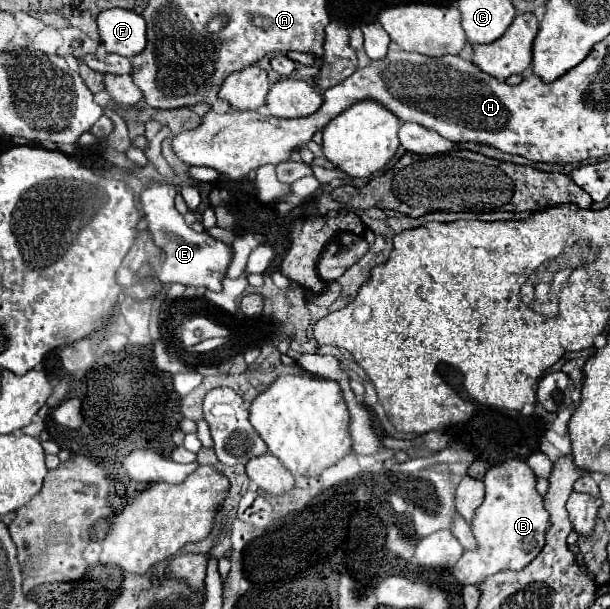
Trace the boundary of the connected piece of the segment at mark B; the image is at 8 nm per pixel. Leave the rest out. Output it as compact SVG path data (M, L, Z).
M512 459L494 465L484 475L484 485L484 503L476 509L472 519L472 533L478 541L478 549L466 551L460 561L450 569L460 585L476 585L504 569L524 569L542 551L544 533L550 523L550 515L544 509L544 499L536 491L536 475L524 461Z

